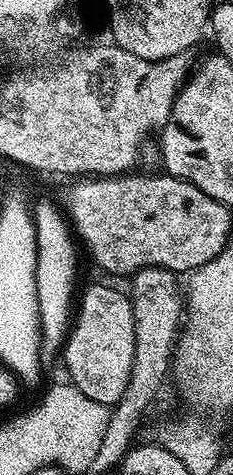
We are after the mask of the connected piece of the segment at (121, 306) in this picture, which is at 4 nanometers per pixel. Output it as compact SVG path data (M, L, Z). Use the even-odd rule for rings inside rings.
M110 286L88 287L82 294L82 303L77 303L70 333L60 358L63 363L66 361L66 370L70 373L69 381L76 389L99 404L114 407L120 396L124 396L124 388L128 388L128 376L134 363L134 317L129 297L123 291L121 294Z

